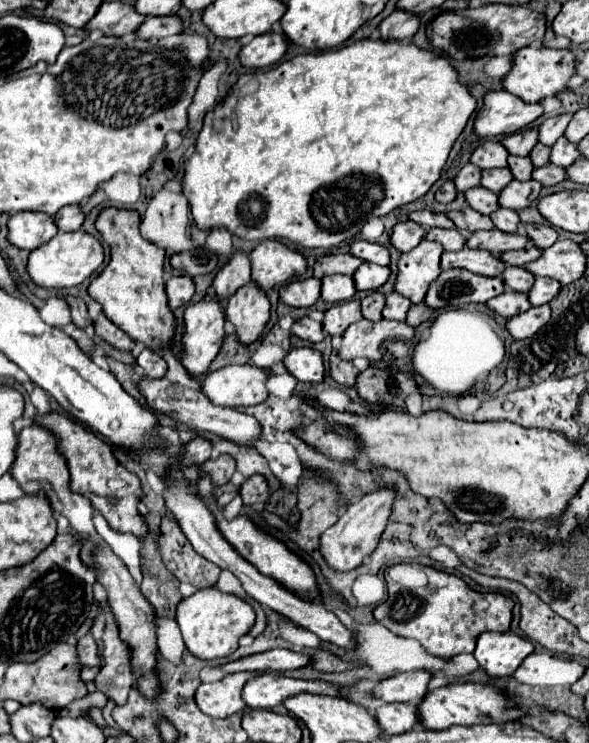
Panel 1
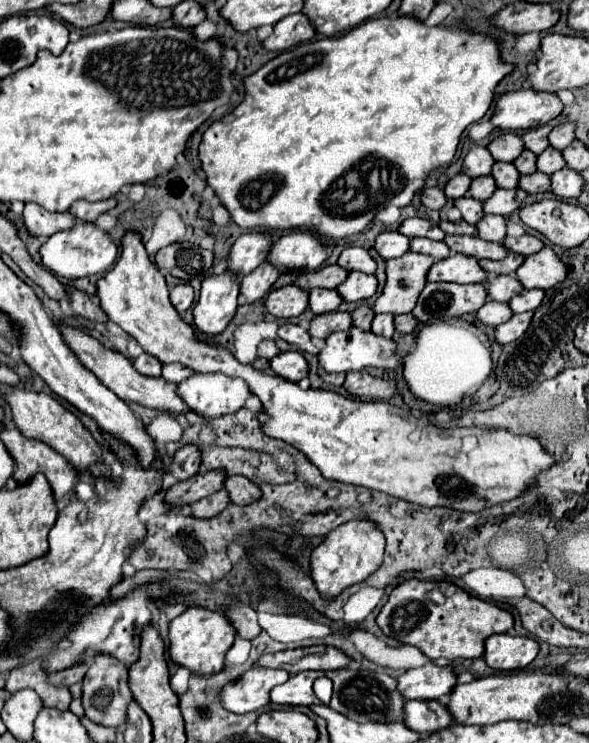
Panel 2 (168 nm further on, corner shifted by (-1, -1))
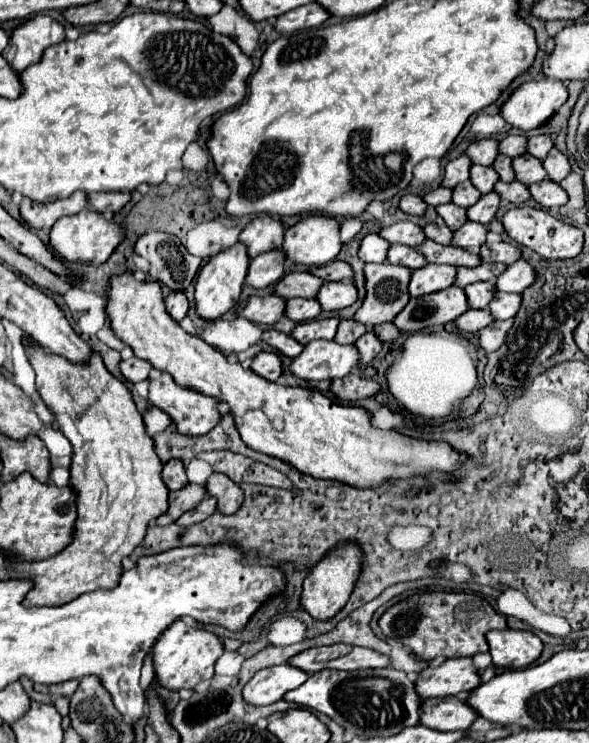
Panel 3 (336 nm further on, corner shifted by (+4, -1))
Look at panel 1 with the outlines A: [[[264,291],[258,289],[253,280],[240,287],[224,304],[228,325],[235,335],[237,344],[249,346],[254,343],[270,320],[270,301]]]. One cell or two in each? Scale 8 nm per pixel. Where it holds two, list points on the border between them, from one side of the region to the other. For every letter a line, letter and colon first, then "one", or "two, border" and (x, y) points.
A: one

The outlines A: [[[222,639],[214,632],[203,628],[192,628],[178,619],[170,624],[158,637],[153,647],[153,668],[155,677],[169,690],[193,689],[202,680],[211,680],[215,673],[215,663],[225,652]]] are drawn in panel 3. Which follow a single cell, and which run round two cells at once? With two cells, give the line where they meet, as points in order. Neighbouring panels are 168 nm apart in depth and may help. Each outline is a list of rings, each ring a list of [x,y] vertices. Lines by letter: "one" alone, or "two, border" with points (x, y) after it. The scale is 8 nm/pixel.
A: one

